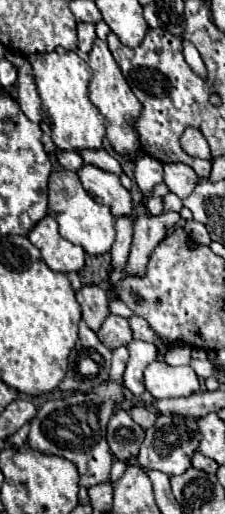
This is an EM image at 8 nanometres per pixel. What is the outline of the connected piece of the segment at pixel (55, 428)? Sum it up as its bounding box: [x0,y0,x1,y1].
[28,382,122,486]

